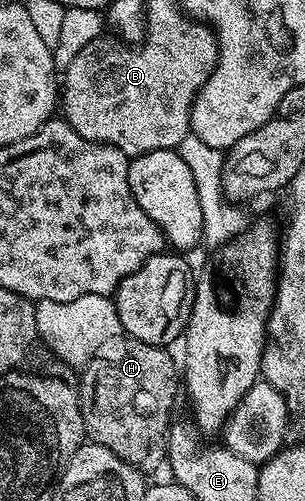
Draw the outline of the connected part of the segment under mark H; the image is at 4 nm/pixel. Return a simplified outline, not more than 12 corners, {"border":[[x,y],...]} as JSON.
{"border":[[114,336],[81,369],[86,436],[139,472],[167,459],[180,368]]}

